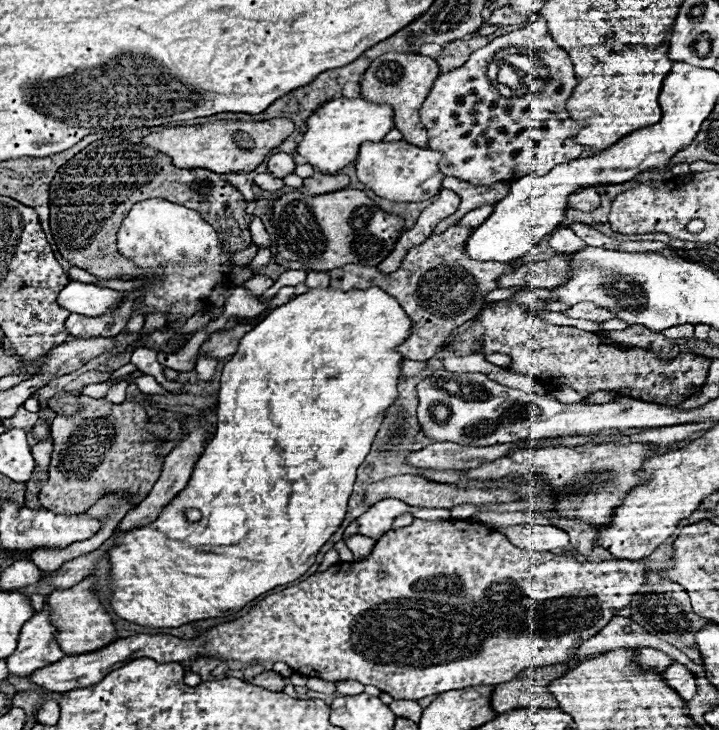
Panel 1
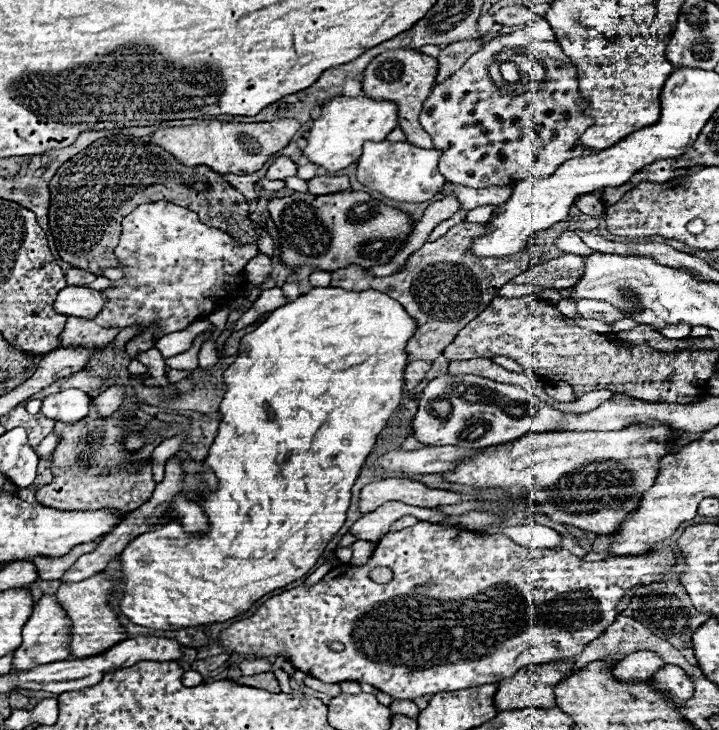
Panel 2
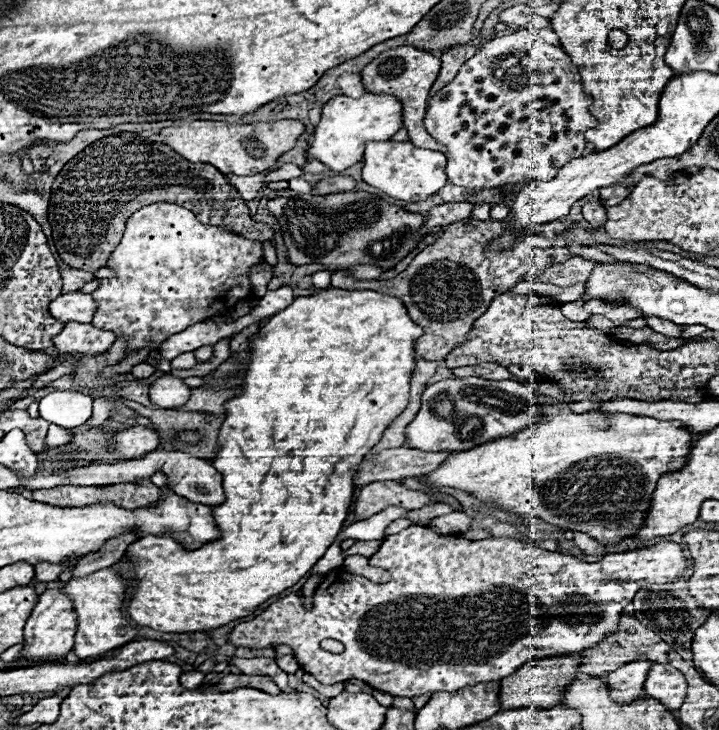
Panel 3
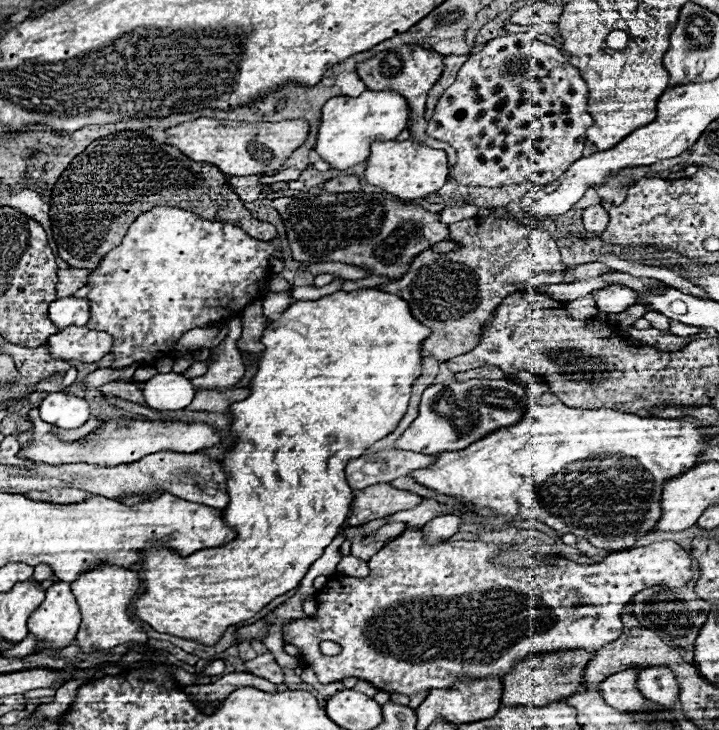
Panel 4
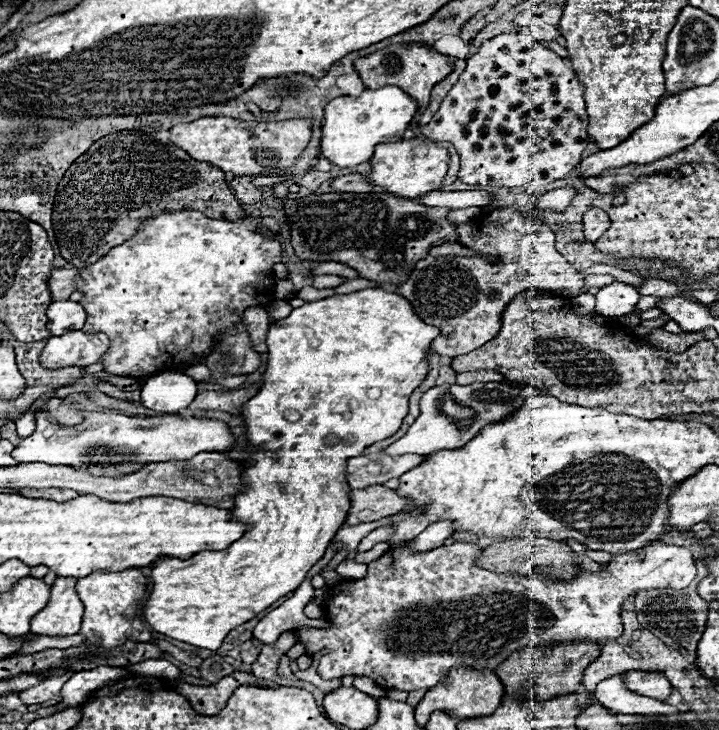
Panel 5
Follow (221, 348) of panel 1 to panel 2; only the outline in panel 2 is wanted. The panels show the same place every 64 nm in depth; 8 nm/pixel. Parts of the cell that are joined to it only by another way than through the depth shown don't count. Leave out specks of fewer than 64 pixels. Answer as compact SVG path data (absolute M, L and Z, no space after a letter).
M252 324L252 326L246 326L246 328L242 328L242 330L234 332L234 334L228 338L226 346L224 346L224 354L226 354L226 356L234 356L234 354L238 352L238 348L240 348L240 340L242 340L242 336L246 336L248 332L252 332L254 328L256 328L256 324Z

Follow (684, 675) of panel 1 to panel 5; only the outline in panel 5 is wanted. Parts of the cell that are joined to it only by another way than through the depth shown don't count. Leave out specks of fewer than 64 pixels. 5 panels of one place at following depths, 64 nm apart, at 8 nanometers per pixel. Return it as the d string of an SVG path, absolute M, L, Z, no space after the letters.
M630 670L624 672L624 684L630 692L640 692L642 696L654 698L654 700L666 700L670 696L670 682L660 672L640 672Z

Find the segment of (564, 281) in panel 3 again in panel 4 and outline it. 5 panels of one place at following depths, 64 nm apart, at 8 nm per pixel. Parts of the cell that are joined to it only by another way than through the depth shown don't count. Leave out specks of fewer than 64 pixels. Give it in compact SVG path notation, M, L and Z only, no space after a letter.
M590 262L590 264L582 264L582 266L574 266L566 272L568 278L574 278L574 280L584 280L584 278L594 278L598 274L606 274L606 272L614 272L610 270L606 264L602 262Z

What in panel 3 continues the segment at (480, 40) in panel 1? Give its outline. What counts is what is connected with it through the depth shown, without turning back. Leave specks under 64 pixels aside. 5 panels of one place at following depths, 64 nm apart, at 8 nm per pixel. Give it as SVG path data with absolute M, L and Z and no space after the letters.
M464 44L464 46L454 46L450 48L448 52L442 54L442 70L436 78L436 82L432 84L432 90L430 90L430 96L434 96L438 90L442 90L446 84L450 84L454 80L454 76L458 74L460 66L470 60L474 54L476 54L476 46L472 44Z

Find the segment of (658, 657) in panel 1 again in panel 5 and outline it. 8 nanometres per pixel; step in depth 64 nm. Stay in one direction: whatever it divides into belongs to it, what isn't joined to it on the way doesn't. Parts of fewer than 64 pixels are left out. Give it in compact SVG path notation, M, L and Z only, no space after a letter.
M618 674L596 686L594 700L616 714L670 714L668 704L630 692Z

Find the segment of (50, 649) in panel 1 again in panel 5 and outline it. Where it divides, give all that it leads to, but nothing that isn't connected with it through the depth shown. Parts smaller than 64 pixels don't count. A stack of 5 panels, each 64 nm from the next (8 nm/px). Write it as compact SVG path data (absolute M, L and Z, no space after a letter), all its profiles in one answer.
M68 576L68 580L56 578L50 602L32 618L30 630L44 636L72 636L80 632L80 622L82 602L76 594L76 580Z

